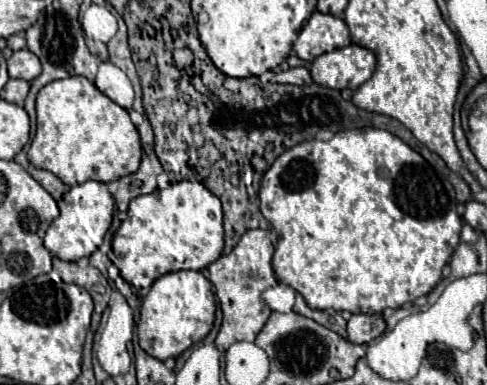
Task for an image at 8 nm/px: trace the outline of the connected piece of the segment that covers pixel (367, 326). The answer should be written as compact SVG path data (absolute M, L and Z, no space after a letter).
M352 315L348 319L348 341L356 345L366 345L380 337L386 329L382 315Z

